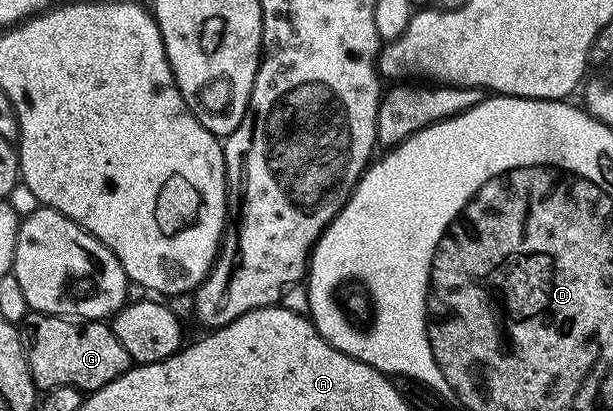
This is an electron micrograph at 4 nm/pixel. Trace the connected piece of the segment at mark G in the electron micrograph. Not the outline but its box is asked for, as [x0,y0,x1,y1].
[20,311,132,394]

